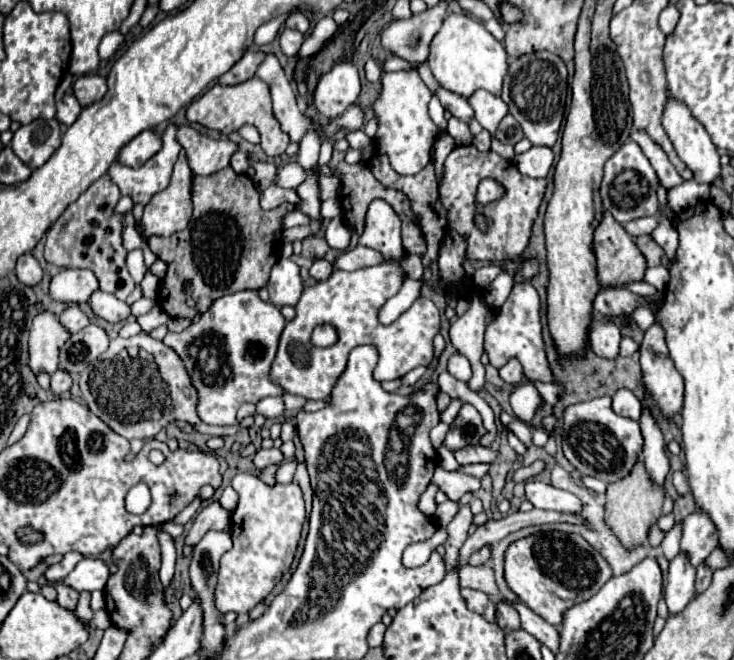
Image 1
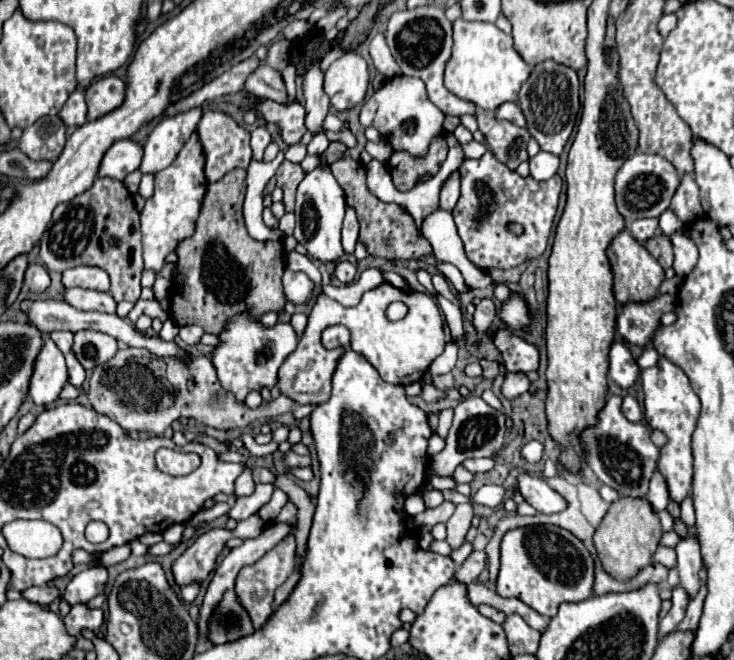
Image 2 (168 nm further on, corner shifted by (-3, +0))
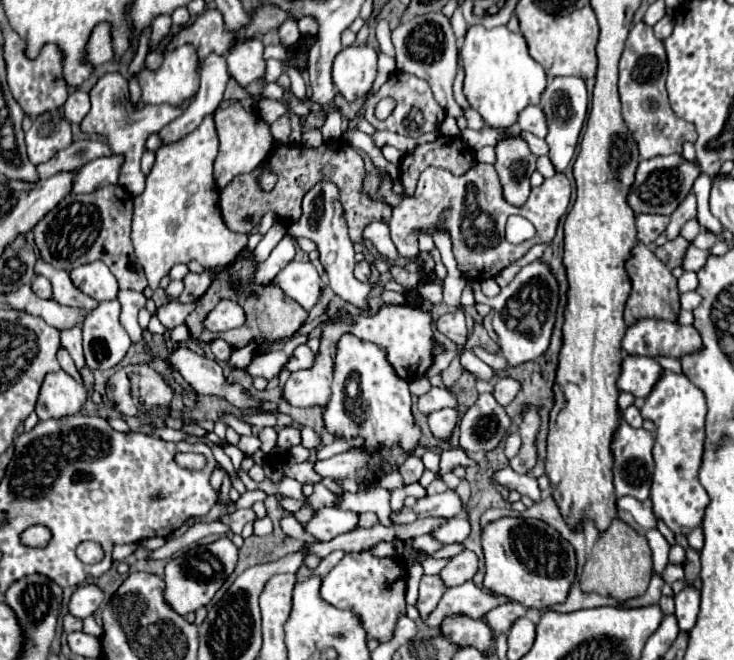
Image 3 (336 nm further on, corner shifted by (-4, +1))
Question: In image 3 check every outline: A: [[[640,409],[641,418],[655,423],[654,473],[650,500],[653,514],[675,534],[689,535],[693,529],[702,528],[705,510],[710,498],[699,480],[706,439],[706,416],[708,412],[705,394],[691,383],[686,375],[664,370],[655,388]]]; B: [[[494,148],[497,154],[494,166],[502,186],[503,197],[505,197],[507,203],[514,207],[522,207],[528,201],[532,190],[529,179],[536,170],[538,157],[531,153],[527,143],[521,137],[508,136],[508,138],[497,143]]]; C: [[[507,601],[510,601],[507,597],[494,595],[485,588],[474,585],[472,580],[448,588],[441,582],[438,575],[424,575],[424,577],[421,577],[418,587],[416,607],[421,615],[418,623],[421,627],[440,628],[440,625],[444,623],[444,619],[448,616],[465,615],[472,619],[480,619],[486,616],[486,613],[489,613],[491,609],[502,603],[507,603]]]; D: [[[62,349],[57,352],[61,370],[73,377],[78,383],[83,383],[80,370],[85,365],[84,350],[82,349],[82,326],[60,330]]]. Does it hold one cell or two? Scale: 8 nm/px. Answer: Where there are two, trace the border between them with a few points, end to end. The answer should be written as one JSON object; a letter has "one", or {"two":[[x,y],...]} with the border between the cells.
{"A":"one","B":"one","C":{"two":[[447,587],[437,604],[421,617]]},"D":{"two":[[62,348],[68,352],[79,370]]}}

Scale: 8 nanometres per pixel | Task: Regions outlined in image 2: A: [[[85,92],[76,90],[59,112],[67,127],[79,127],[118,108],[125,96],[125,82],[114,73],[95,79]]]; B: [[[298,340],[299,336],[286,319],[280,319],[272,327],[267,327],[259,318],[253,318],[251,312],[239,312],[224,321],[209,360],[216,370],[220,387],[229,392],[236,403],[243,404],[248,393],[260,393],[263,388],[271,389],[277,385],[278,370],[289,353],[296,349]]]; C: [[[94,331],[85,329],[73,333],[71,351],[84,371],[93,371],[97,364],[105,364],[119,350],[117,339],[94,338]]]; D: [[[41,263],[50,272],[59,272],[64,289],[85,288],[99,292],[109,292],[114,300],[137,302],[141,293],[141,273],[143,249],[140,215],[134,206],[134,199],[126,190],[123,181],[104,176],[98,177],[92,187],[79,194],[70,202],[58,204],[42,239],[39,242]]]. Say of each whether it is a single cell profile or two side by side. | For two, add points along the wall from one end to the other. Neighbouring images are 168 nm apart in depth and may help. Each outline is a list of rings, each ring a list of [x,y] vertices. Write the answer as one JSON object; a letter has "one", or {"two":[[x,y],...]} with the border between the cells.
{"A":{"two":[[84,92],[86,117],[88,120]]},"B":"one","C":"one","D":{"two":[[61,273],[75,265],[95,265],[107,275],[109,291]]}}

